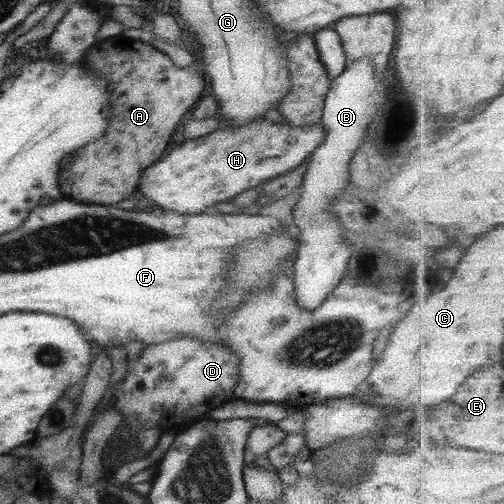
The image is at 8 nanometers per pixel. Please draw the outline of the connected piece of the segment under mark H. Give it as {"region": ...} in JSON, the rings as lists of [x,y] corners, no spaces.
{"region":[[[265,118],[239,127],[221,126],[199,138],[184,139],[166,156],[143,169],[136,186],[136,197],[151,200],[163,210],[173,210],[179,214],[201,214],[205,208],[217,202],[227,202],[243,190],[257,186],[261,180],[283,175],[307,161],[311,151],[323,140],[323,135],[324,130],[320,124],[293,127],[286,122],[281,125],[281,122],[272,123]]]}

